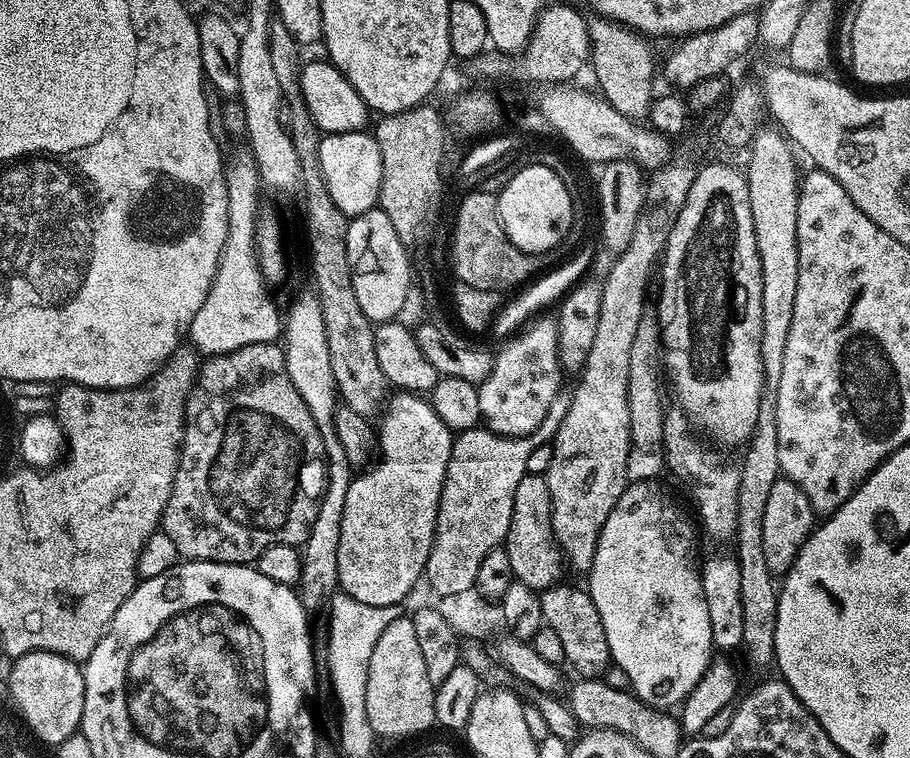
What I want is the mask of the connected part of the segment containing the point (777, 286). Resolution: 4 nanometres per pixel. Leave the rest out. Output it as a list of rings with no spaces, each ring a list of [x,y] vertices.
[[[760,130],[750,143],[752,157],[746,167],[750,214],[754,222],[754,238],[762,266],[762,360],[764,366],[764,393],[758,410],[756,429],[743,449],[744,461],[738,464],[738,502],[736,503],[737,540],[734,555],[738,570],[742,570],[742,634],[743,651],[752,662],[775,661],[774,634],[777,630],[778,584],[766,566],[762,555],[762,514],[766,514],[766,501],[774,482],[781,479],[778,466],[778,438],[776,426],[776,390],[782,372],[782,354],[786,348],[786,334],[790,332],[790,318],[794,316],[794,294],[798,294],[798,175],[796,160],[789,141],[779,131]]]

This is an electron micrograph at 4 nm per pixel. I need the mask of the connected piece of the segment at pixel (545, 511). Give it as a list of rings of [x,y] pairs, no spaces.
[[[529,474],[522,478],[522,482],[518,482],[518,490],[514,490],[514,514],[510,518],[508,539],[504,541],[502,547],[509,554],[510,566],[513,567],[513,574],[517,581],[535,590],[555,588],[561,583],[563,576],[560,575],[563,574],[564,568],[566,569],[566,557],[561,552],[560,544],[552,529],[552,499],[547,479],[543,475]]]

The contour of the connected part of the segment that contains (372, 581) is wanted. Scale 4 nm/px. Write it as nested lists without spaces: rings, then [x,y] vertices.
[[[400,394],[387,405],[386,413],[383,415],[383,418],[379,421],[381,424],[378,424],[378,461],[375,463],[374,467],[371,467],[369,470],[361,471],[359,474],[353,475],[350,486],[346,490],[346,510],[342,510],[342,522],[340,523],[340,537],[338,538],[338,578],[340,579],[339,587],[342,589],[343,595],[349,596],[352,599],[356,599],[358,602],[366,602],[368,606],[374,607],[386,607],[391,604],[401,604],[405,603],[405,599],[408,596],[408,591],[415,586],[416,583],[421,583],[422,577],[424,576],[424,567],[428,561],[428,555],[432,549],[432,539],[436,533],[436,519],[438,518],[438,506],[440,505],[440,499],[442,498],[442,486],[444,485],[444,475],[448,469],[448,463],[450,462],[450,454],[452,453],[452,442],[454,439],[453,429],[448,428],[440,418],[436,411],[432,409],[431,403],[427,399],[421,398],[416,394]]]

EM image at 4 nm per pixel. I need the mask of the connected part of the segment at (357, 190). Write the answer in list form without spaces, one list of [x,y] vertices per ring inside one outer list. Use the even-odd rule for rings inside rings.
[[[371,131],[321,135],[318,158],[326,190],[330,190],[330,198],[334,198],[334,206],[338,206],[342,214],[351,218],[377,207],[382,186],[382,152]]]

